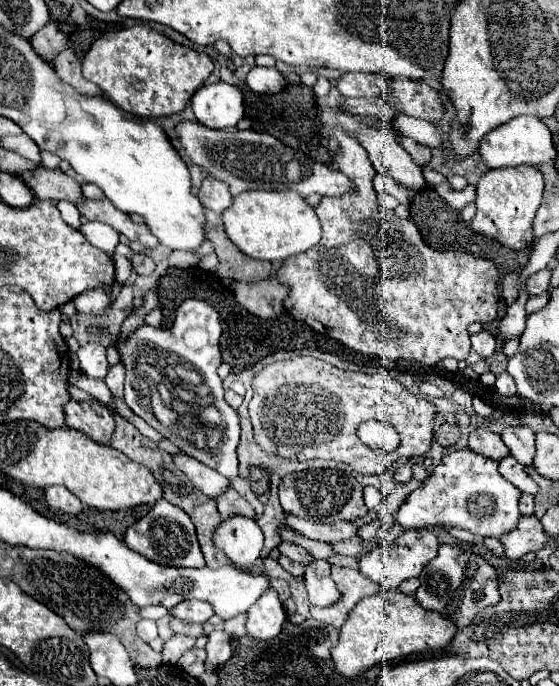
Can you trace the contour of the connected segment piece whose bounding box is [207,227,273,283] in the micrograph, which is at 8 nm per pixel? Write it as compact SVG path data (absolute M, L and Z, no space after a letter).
M209 229L207 231L207 239L213 243L213 249L219 257L219 265L215 269L215 275L219 275L221 279L229 277L235 281L257 281L257 279L265 279L271 277L271 263L269 261L259 261L253 257L247 257L245 253L241 253L225 235L223 229Z

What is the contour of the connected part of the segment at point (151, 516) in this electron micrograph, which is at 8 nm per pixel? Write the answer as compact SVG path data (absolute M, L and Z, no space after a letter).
M159 499L143 519L139 519L137 523L133 523L127 529L125 543L129 547L133 547L133 551L137 551L137 553L145 555L147 559L153 559L155 563L161 563L161 565L169 565L169 567L205 567L205 559L199 551L193 521L189 519L189 515L181 507L177 507L177 505L173 505L165 499Z

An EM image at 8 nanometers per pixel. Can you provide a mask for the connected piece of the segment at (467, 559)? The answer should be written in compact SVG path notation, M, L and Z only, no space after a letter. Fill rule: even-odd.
M439 543L437 557L421 571L419 581L421 587L417 589L415 597L421 607L439 611L441 615L449 617L459 629L469 625L483 607L489 607L499 599L495 569L483 557L447 543Z

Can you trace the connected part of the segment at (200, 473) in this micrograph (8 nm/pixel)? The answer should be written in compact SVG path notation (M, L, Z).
M175 455L173 461L177 463L177 467L189 477L189 481L207 497L217 499L219 495L223 495L227 491L227 477L223 477L219 471L199 463L197 459L189 457L189 455Z

